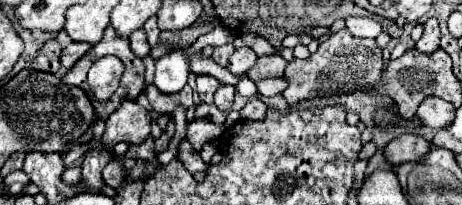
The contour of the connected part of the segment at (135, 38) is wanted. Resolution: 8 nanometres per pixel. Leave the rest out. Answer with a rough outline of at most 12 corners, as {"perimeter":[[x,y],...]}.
{"perimeter":[[143,29],[129,37],[133,53],[143,57],[149,53],[151,45]]}

